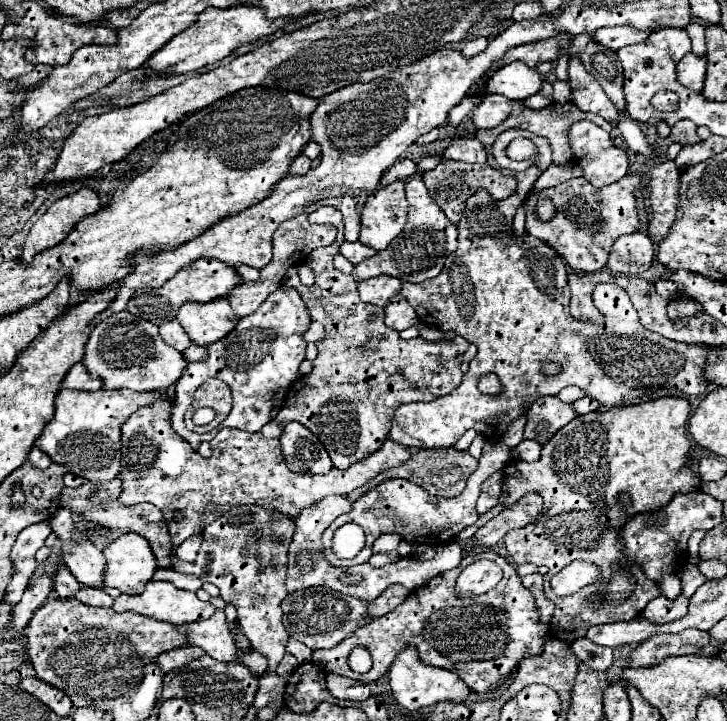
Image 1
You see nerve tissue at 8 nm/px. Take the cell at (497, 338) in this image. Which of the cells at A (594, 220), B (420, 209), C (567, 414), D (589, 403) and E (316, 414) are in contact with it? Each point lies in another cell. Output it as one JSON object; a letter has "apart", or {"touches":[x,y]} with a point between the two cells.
{"A":{"touches":[550,247]},"B":{"touches":[442,266]},"C":{"touches":[538,398]},"D":{"touches":[595,399]},"E":{"touches":[422,401]}}

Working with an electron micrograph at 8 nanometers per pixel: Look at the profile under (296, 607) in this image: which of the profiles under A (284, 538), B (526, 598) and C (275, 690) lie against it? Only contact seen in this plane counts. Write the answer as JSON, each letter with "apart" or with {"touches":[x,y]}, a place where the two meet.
{"A":{"touches":[282,616]},"B":{"touches":[344,638]},"C":"apart"}

